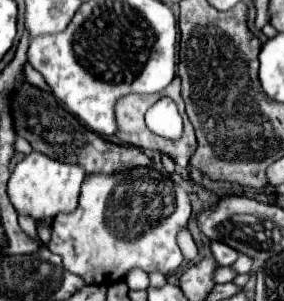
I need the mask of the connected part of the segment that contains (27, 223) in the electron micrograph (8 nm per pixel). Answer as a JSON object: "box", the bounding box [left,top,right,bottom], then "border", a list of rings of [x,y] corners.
{"box":[19,216,41,246],"border":[[[19,216],[19,224],[21,224],[23,232],[25,232],[29,238],[33,238],[33,240],[41,246],[41,240],[39,240],[39,236],[37,236],[37,228],[35,228],[33,218],[29,218],[29,216]]]}

